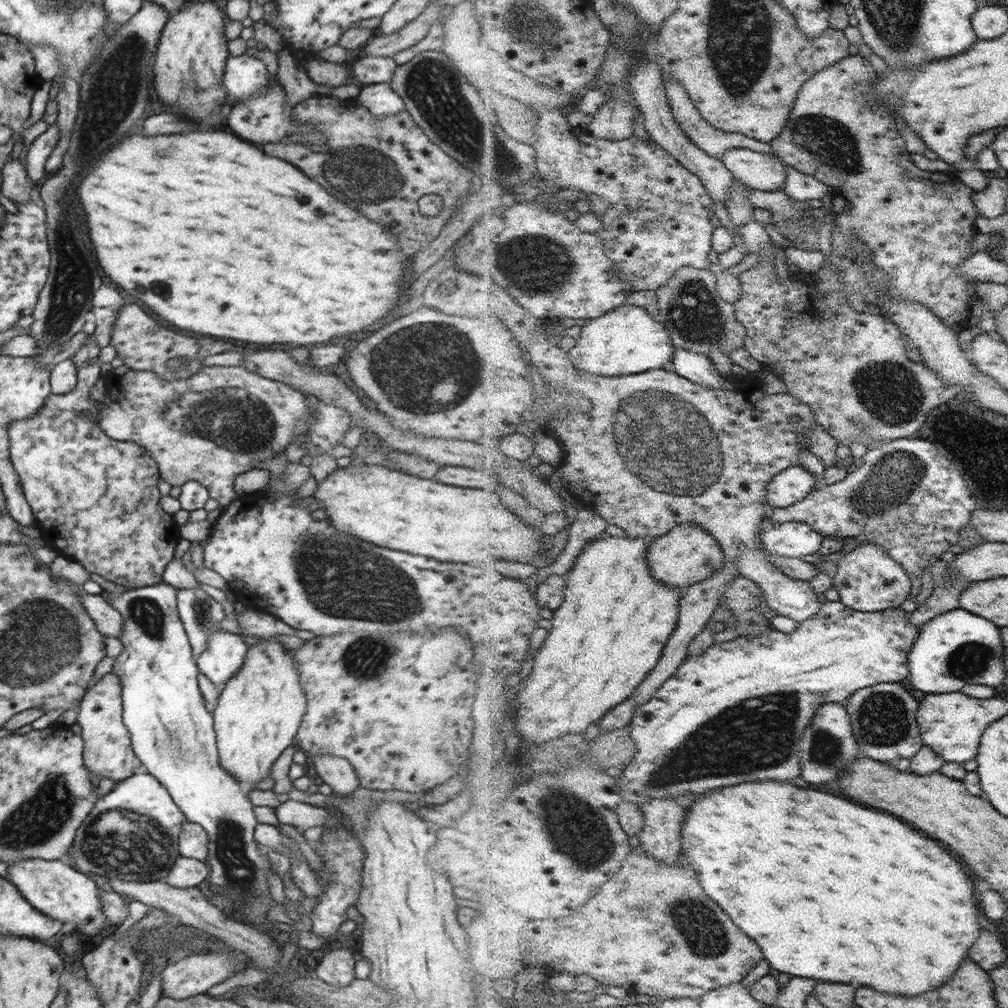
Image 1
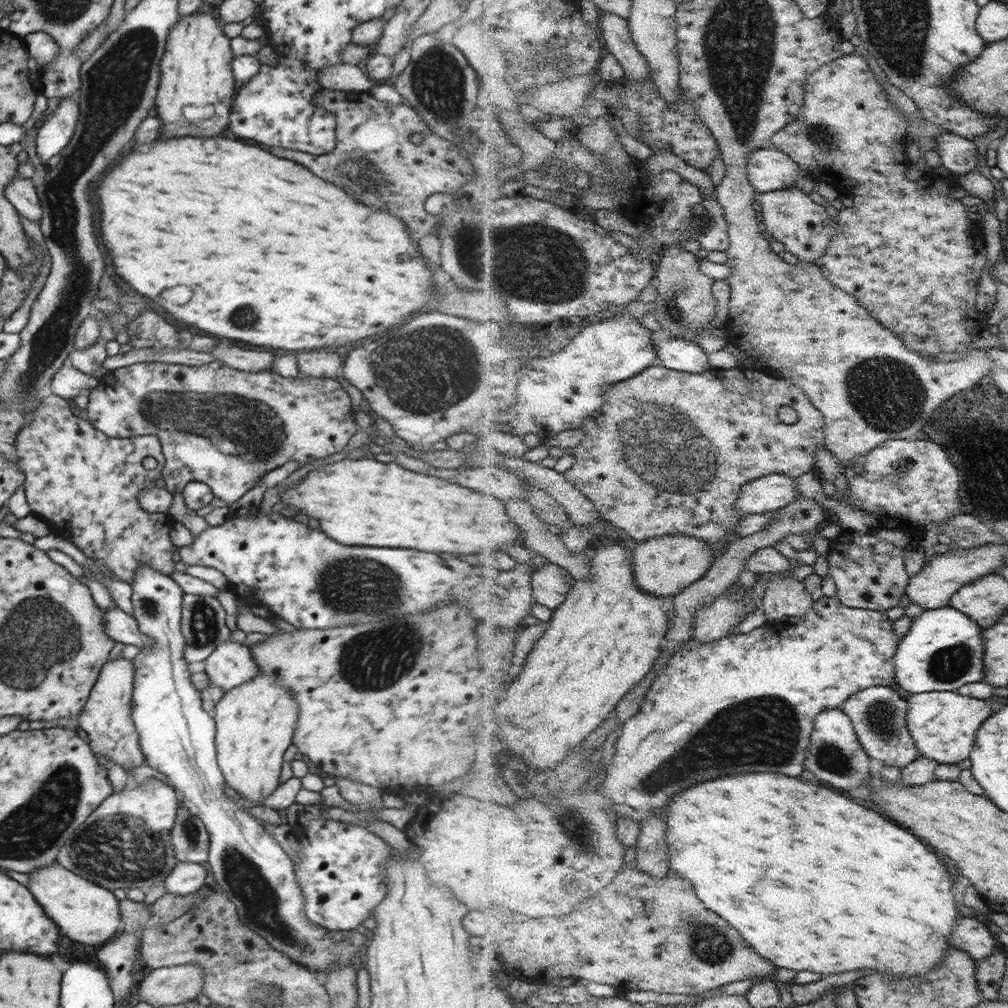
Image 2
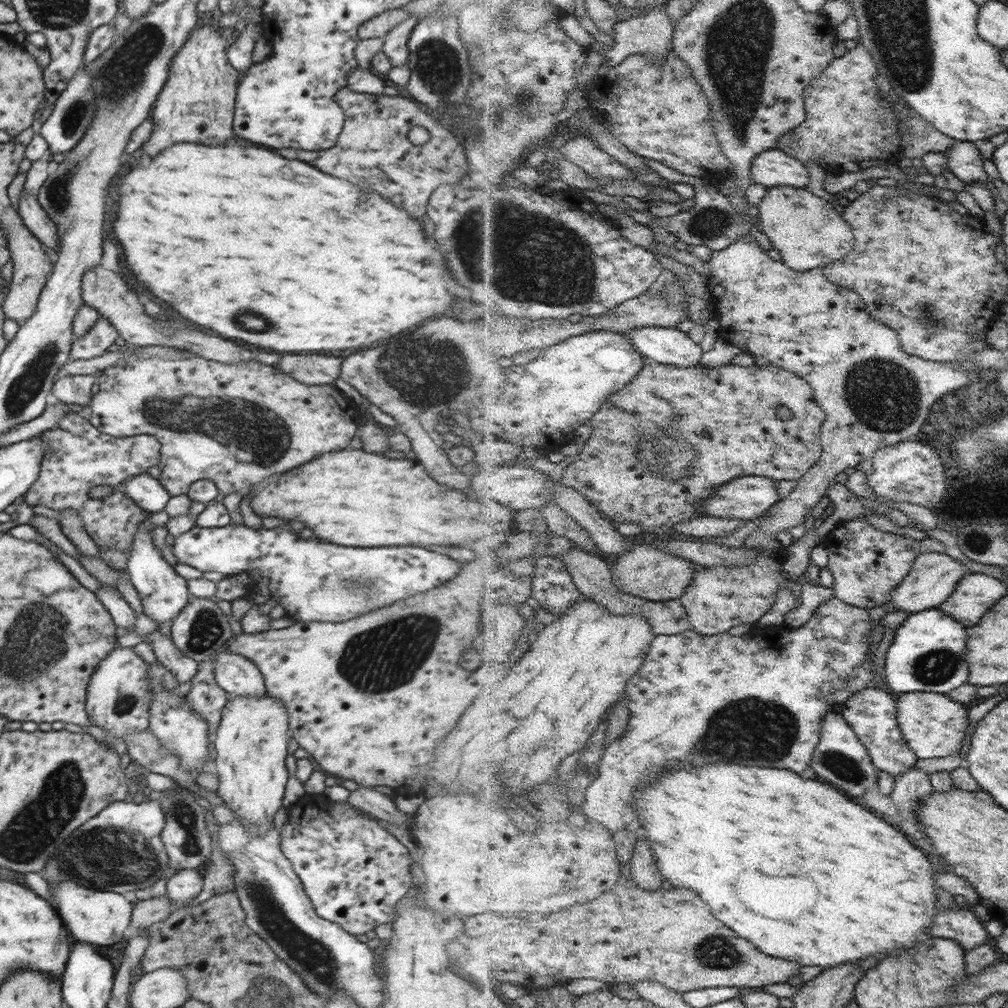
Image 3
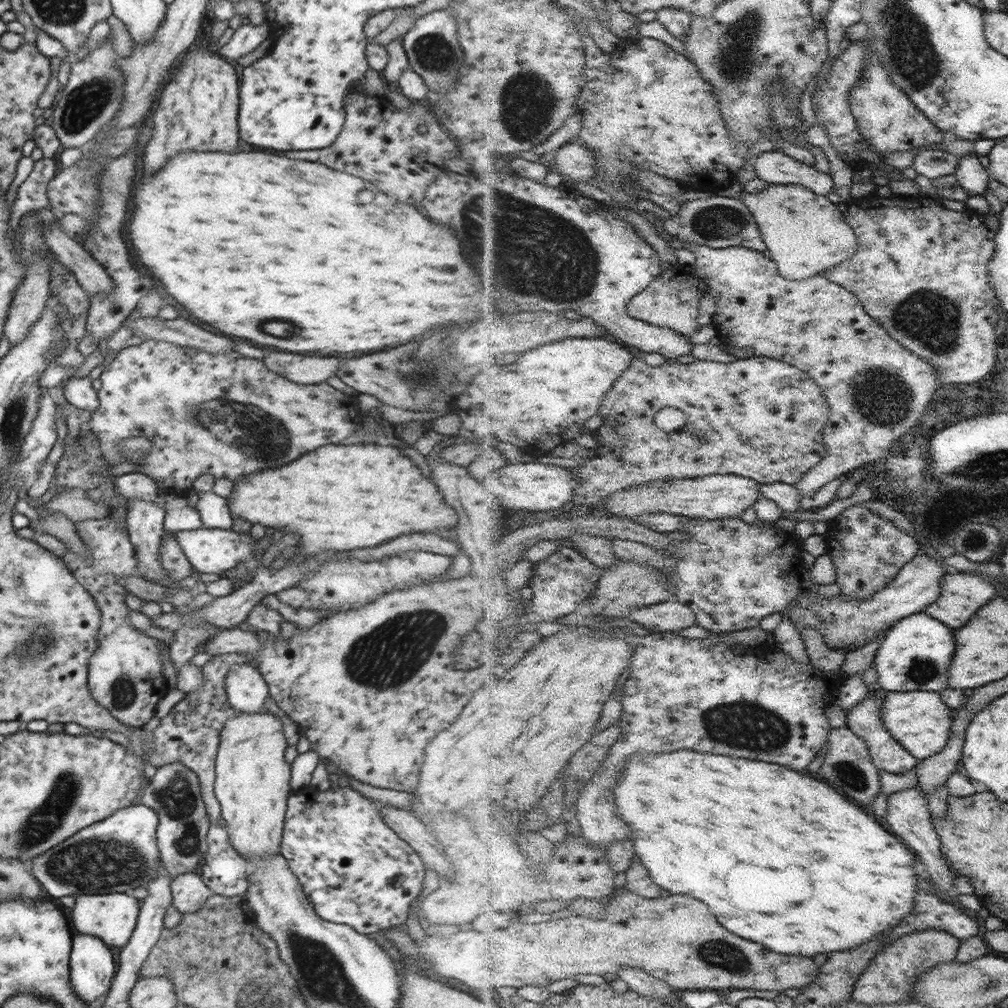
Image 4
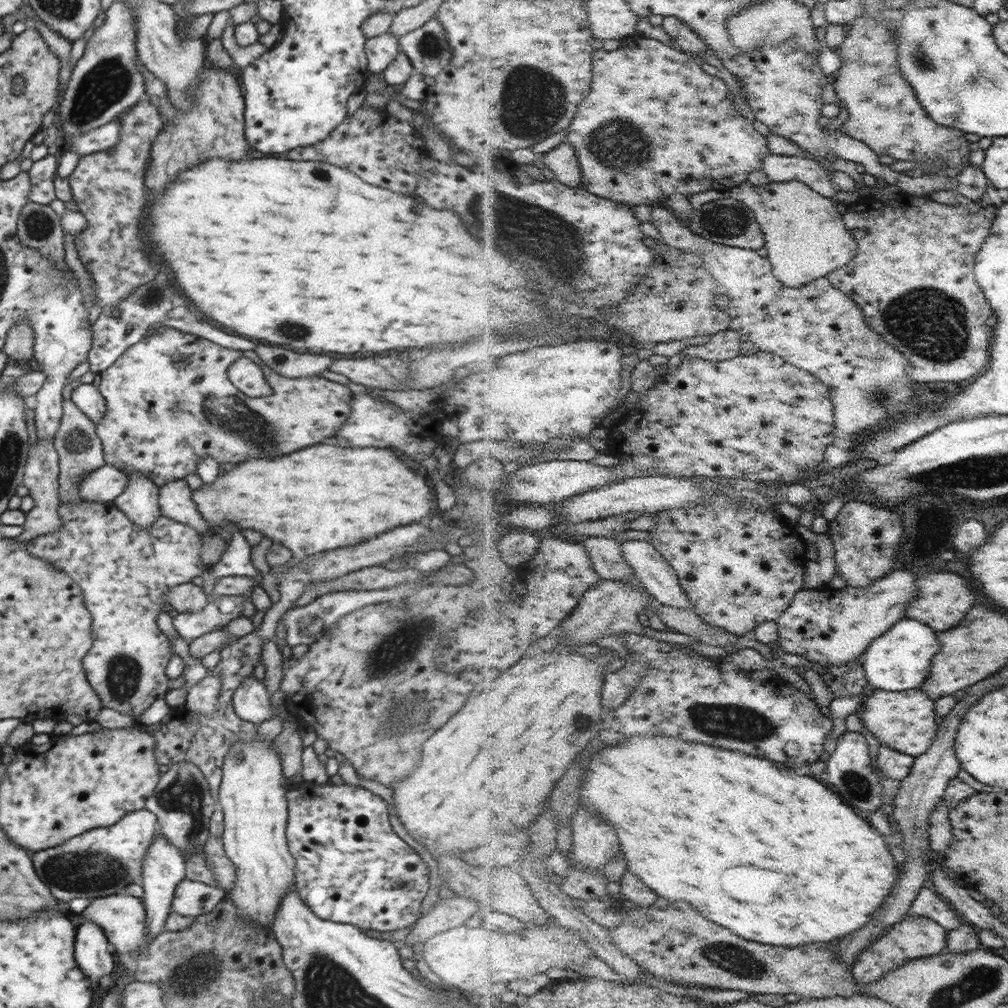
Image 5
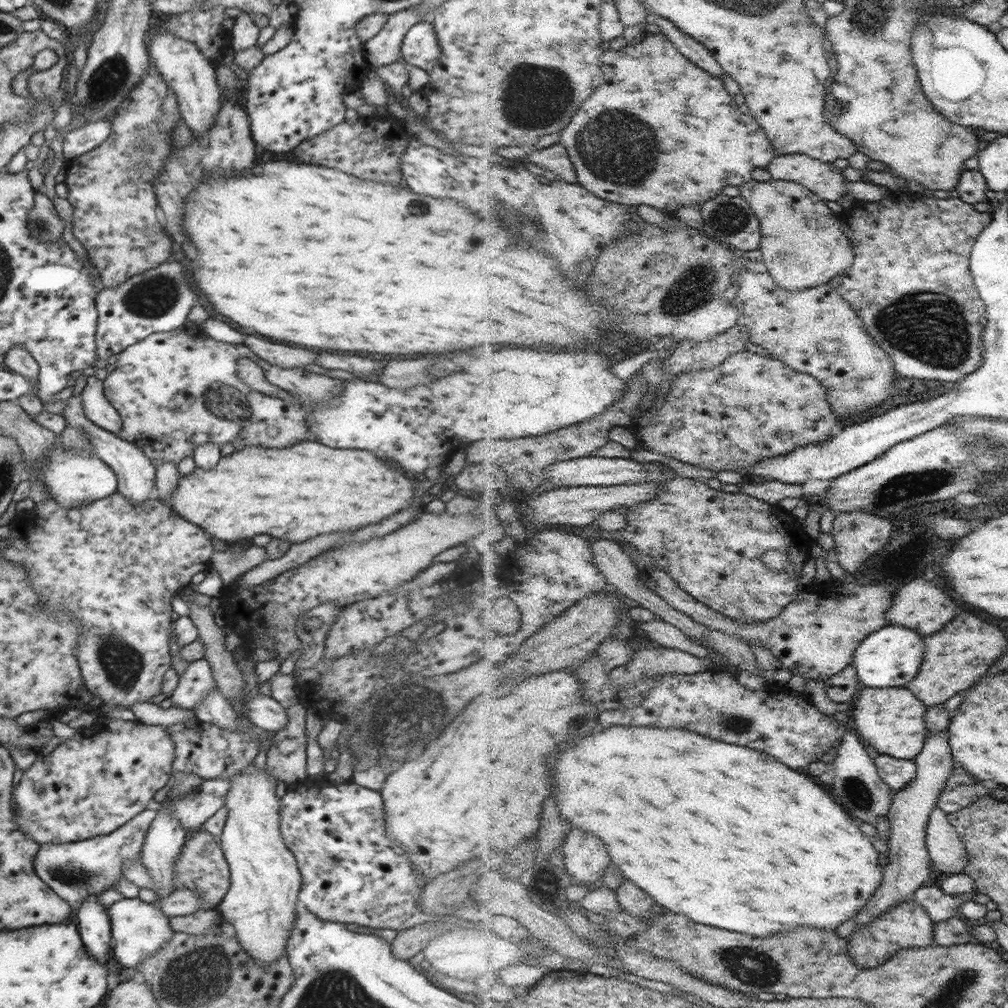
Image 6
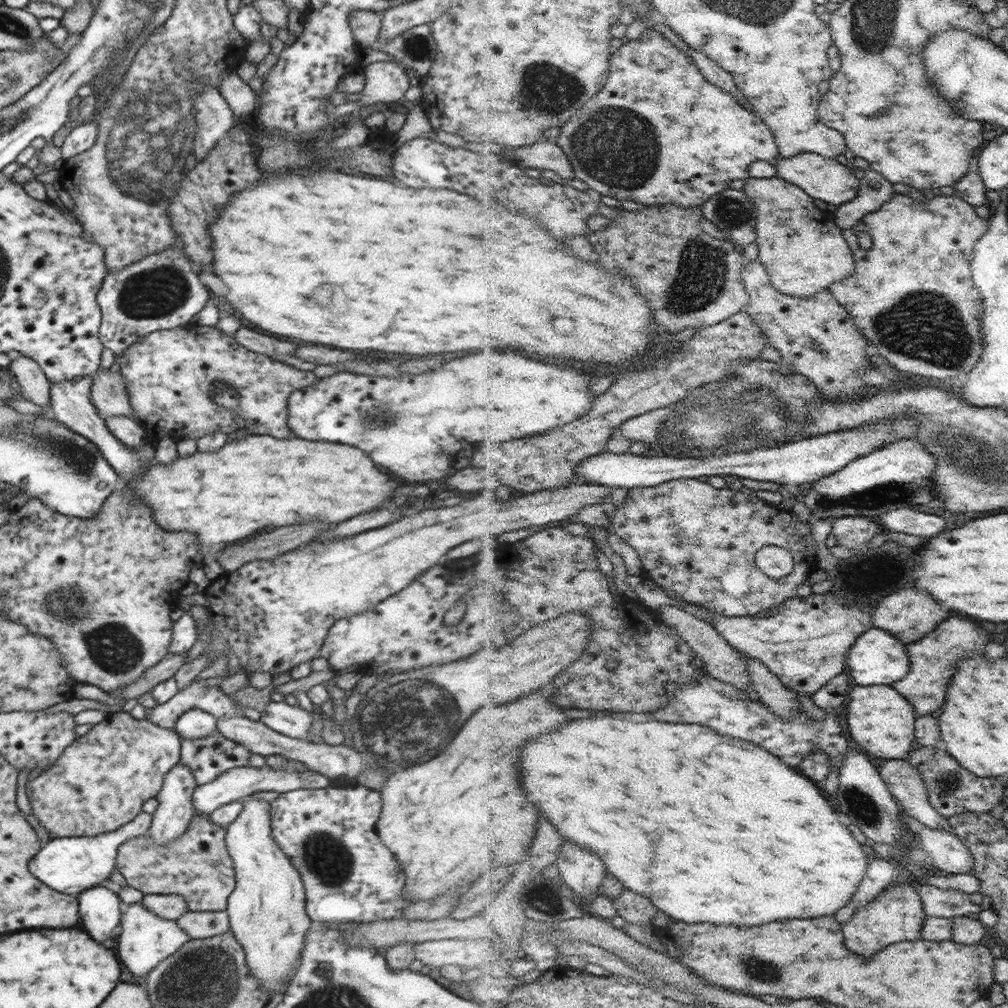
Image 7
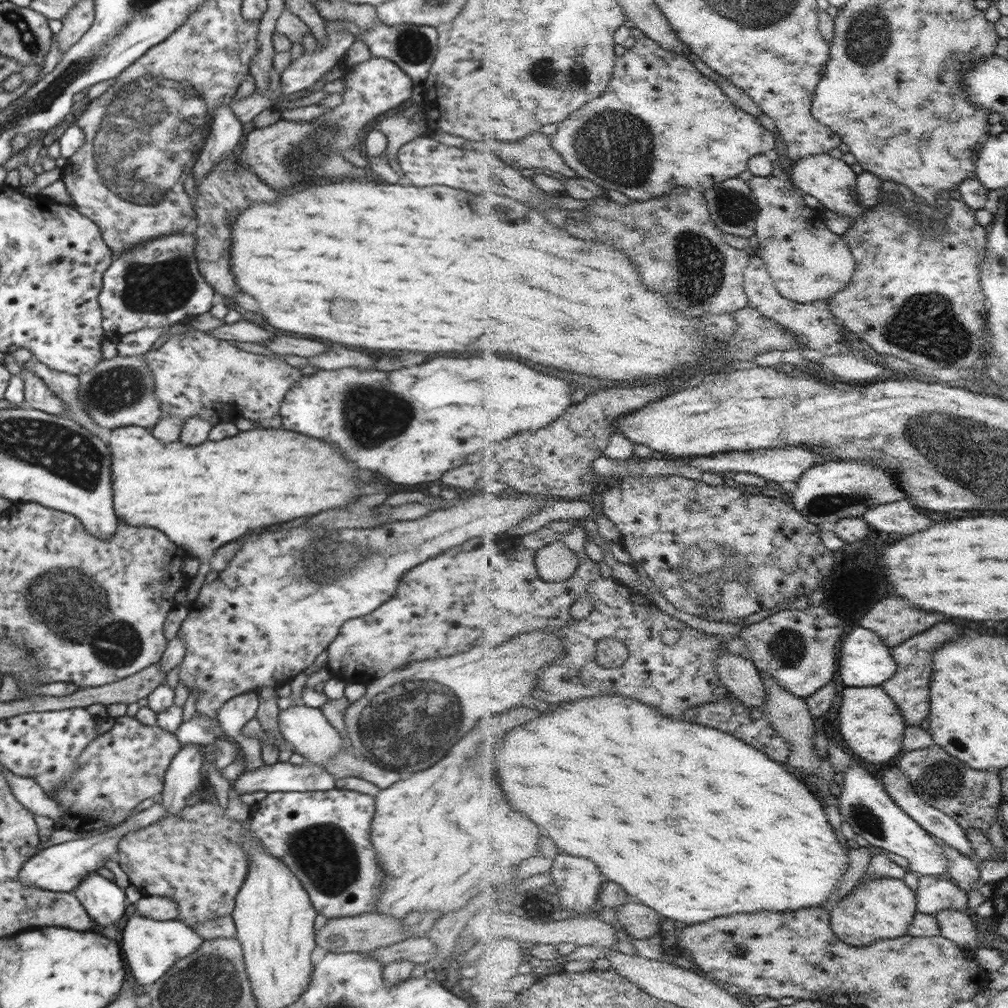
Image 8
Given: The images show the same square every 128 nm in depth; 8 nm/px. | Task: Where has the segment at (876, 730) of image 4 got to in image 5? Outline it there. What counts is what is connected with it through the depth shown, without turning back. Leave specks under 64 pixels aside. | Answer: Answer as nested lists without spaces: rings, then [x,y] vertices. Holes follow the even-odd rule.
[[[881,744],[878,754],[878,768],[886,774],[886,778],[903,782],[913,773],[917,757],[896,750],[890,745]]]

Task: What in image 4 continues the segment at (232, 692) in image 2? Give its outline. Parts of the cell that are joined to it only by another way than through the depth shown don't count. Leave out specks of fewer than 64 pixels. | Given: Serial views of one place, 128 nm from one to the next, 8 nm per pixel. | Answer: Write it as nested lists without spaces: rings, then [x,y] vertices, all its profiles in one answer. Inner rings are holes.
[[[265,709],[255,713],[236,712],[222,729],[218,752],[214,762],[215,796],[220,804],[221,817],[226,820],[228,842],[240,857],[248,862],[252,857],[280,855],[280,844],[284,834],[284,819],[290,788],[291,764],[286,762],[286,738],[282,732],[282,721]]]

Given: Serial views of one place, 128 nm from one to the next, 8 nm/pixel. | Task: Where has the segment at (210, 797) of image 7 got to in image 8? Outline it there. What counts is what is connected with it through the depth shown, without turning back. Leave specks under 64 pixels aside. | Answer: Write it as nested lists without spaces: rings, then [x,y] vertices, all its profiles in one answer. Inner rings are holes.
[[[278,761],[273,765],[262,765],[256,770],[246,769],[231,782],[231,789],[239,795],[263,791],[311,792],[336,789],[336,778],[328,770],[312,762],[294,765]]]

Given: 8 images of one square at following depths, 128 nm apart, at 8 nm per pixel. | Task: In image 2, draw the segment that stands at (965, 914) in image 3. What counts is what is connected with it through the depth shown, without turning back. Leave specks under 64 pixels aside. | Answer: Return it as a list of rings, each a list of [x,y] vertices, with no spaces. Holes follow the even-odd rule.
[[[962,918],[962,930],[958,930],[952,940],[952,946],[966,951],[975,961],[990,956],[999,945],[997,936],[976,918]]]

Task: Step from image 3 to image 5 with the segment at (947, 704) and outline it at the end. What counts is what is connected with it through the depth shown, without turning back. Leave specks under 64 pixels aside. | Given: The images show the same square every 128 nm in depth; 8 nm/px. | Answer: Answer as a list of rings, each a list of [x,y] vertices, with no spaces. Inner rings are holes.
[[[877,688],[866,703],[868,708],[861,712],[861,719],[881,744],[890,745],[896,750],[917,757],[927,753],[938,733],[939,721],[935,701],[922,688],[902,692]]]

